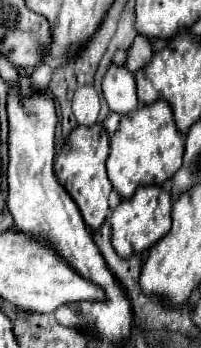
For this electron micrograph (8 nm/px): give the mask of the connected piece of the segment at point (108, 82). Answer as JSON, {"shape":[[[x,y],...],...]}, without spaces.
{"shape":[[[111,65],[103,77],[103,95],[113,113],[125,115],[139,107],[135,95],[135,77],[127,67]]]}

